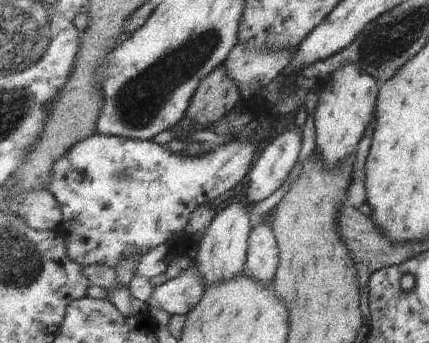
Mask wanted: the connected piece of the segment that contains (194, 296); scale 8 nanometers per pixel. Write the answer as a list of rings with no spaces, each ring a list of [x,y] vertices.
[[[192,262],[178,277],[156,286],[146,303],[150,307],[161,308],[172,316],[187,315],[203,298],[205,289],[199,268]]]

